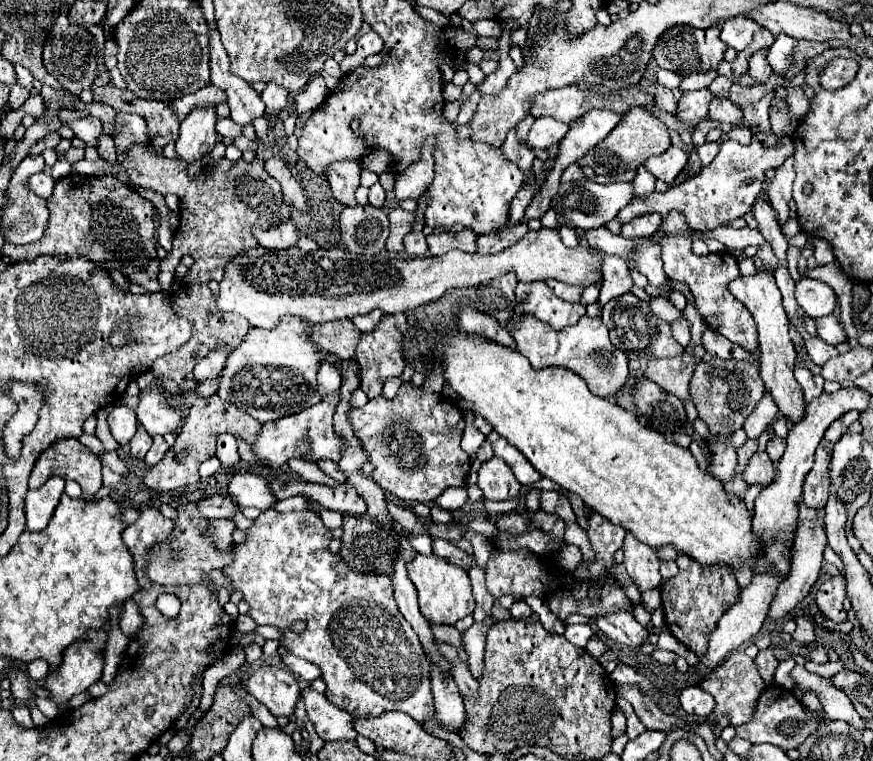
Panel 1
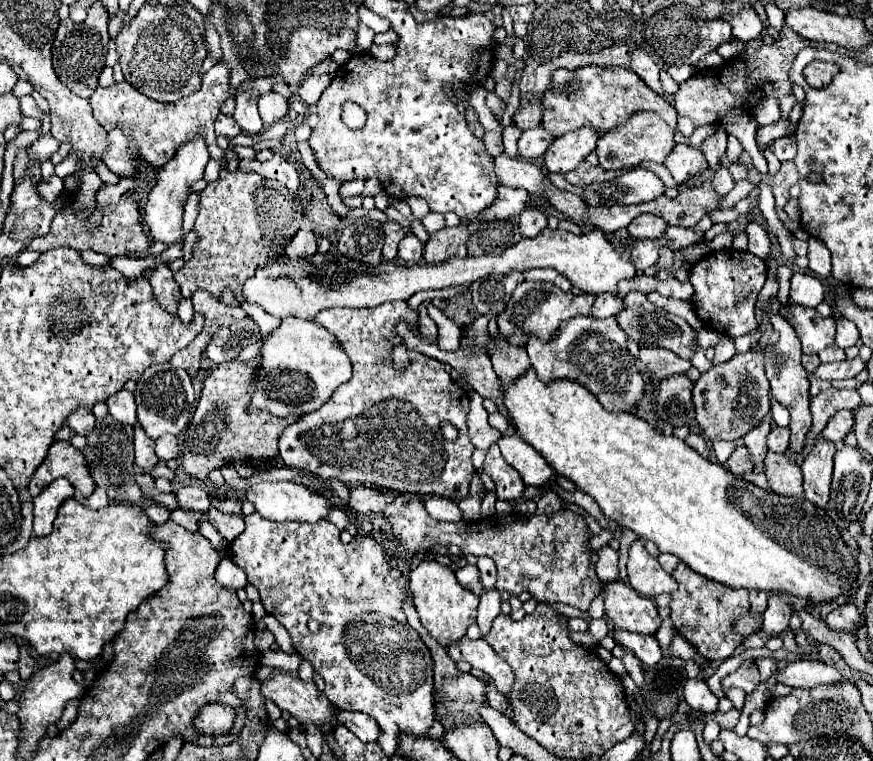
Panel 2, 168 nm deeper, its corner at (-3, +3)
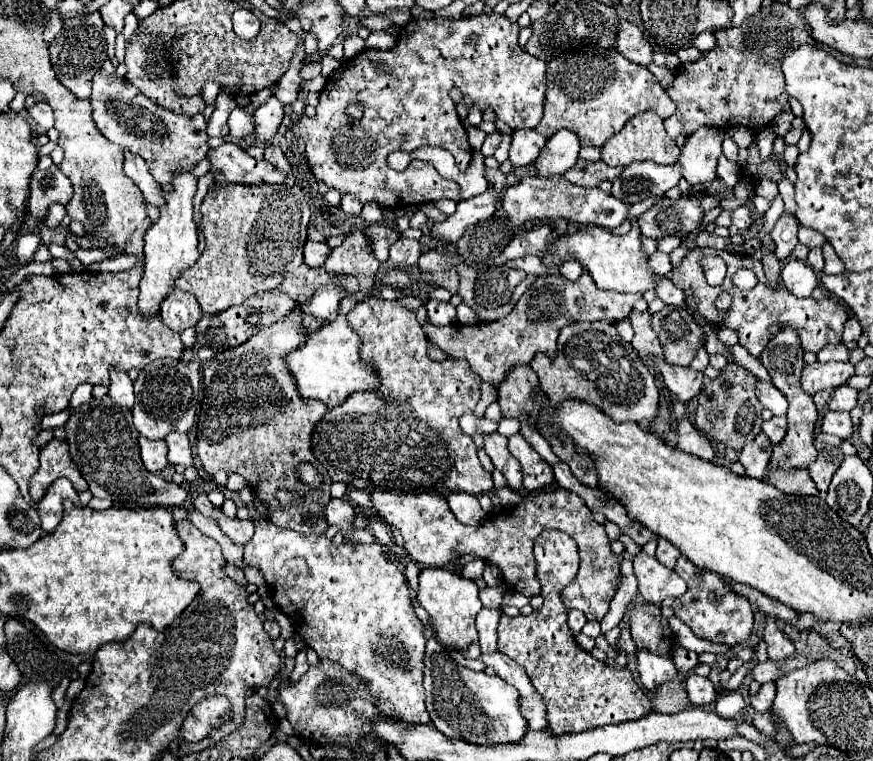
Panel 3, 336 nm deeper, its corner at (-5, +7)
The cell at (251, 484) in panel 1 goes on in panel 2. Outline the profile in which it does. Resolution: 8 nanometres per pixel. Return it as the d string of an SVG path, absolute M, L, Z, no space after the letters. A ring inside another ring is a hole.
M259 482L247 488L245 492L247 500L255 506L255 510L273 522L285 522L285 520L297 520L297 522L319 522L331 512L331 502L323 498L317 492L311 492L305 486L293 484L293 482Z

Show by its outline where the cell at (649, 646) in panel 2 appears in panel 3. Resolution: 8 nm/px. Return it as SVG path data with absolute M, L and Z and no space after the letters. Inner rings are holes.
M643 648L637 652L637 660L639 660L639 666L637 666L639 678L647 690L653 690L665 680L671 680L673 676L677 676L675 664L669 658L663 658L655 652L649 652Z

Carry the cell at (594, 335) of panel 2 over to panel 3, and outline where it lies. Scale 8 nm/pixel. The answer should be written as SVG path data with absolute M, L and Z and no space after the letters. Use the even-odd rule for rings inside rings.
M575 322L561 330L555 358L537 352L531 368L539 376L541 390L553 400L561 402L577 398L595 404L615 422L651 422L657 414L659 392L655 378L645 368L637 352L625 342L613 322Z

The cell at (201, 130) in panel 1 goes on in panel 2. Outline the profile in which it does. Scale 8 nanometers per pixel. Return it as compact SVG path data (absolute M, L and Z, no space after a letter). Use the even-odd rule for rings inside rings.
M195 136L191 142L183 144L177 154L167 162L167 166L163 166L157 176L155 176L155 186L149 192L147 204L145 204L145 216L143 222L149 228L149 234L155 242L163 242L167 246L175 246L175 244L183 244L185 236L183 236L183 204L189 196L189 188L193 182L203 178L203 170L205 164L209 162L209 152L205 146L205 140L201 136Z

